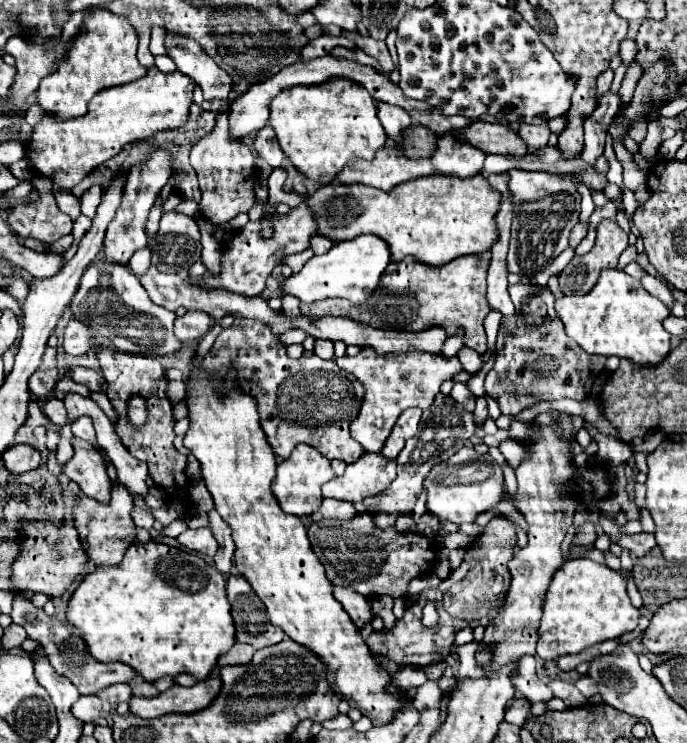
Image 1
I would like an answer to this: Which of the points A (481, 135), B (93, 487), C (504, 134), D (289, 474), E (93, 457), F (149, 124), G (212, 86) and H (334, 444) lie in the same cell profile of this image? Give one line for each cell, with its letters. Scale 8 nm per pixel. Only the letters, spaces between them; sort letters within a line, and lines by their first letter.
A C
B E
D
F
G
H

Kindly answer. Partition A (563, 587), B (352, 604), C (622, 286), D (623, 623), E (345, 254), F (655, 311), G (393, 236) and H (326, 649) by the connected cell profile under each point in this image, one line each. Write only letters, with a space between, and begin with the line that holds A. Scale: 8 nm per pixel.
A D
B
C F
E
G
H

